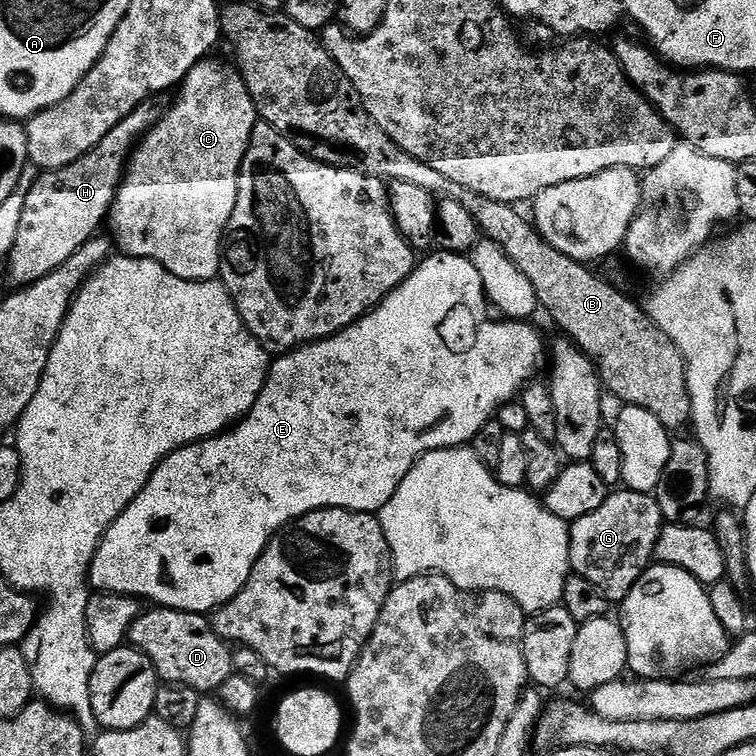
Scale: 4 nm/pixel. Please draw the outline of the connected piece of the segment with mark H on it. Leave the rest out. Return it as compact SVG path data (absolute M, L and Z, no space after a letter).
M167 95L150 97L137 106L122 122L118 122L118 126L114 126L114 130L110 130L110 134L106 134L106 138L102 138L102 142L98 142L94 150L82 154L82 158L70 162L70 166L49 168L39 173L40 177L23 193L25 205L22 208L18 236L14 239L14 246L6 257L8 280L12 286L25 288L27 284L38 282L38 278L46 278L46 274L70 262L70 258L74 258L74 254L78 254L78 250L82 250L82 246L86 246L86 242L105 227L108 213L112 211L112 203L120 189L120 183L124 180L124 170L128 166L128 158L133 148L136 147L140 137L146 135L164 117L169 107L170 100Z

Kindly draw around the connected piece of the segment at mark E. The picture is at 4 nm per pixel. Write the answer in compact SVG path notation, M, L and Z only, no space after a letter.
M439 251L425 255L417 263L410 278L406 278L406 282L398 285L379 306L367 312L361 320L353 322L349 328L344 328L338 334L328 336L324 340L317 340L315 344L277 355L268 365L268 377L258 394L258 402L254 402L254 406L243 420L218 436L209 436L207 440L188 444L169 454L154 469L150 482L146 482L138 498L134 498L134 502L130 502L130 506L126 506L126 510L122 510L122 514L118 514L118 518L106 530L92 559L92 565L88 568L91 587L97 593L134 596L144 602L152 600L148 602L162 608L211 614L240 593L273 536L281 528L288 527L293 520L317 512L319 508L345 508L351 512L379 513L380 509L386 506L386 502L394 498L394 490L402 486L402 478L410 474L420 457L425 456L427 452L437 452L443 448L471 445L478 430L482 430L482 426L486 426L486 422L495 417L496 411L509 400L517 399L520 393L537 379L536 367L546 360L546 340L544 344L539 330L532 322L507 318L492 320L490 301L484 295L482 278L478 278L478 270L473 266L471 259L459 252Z

